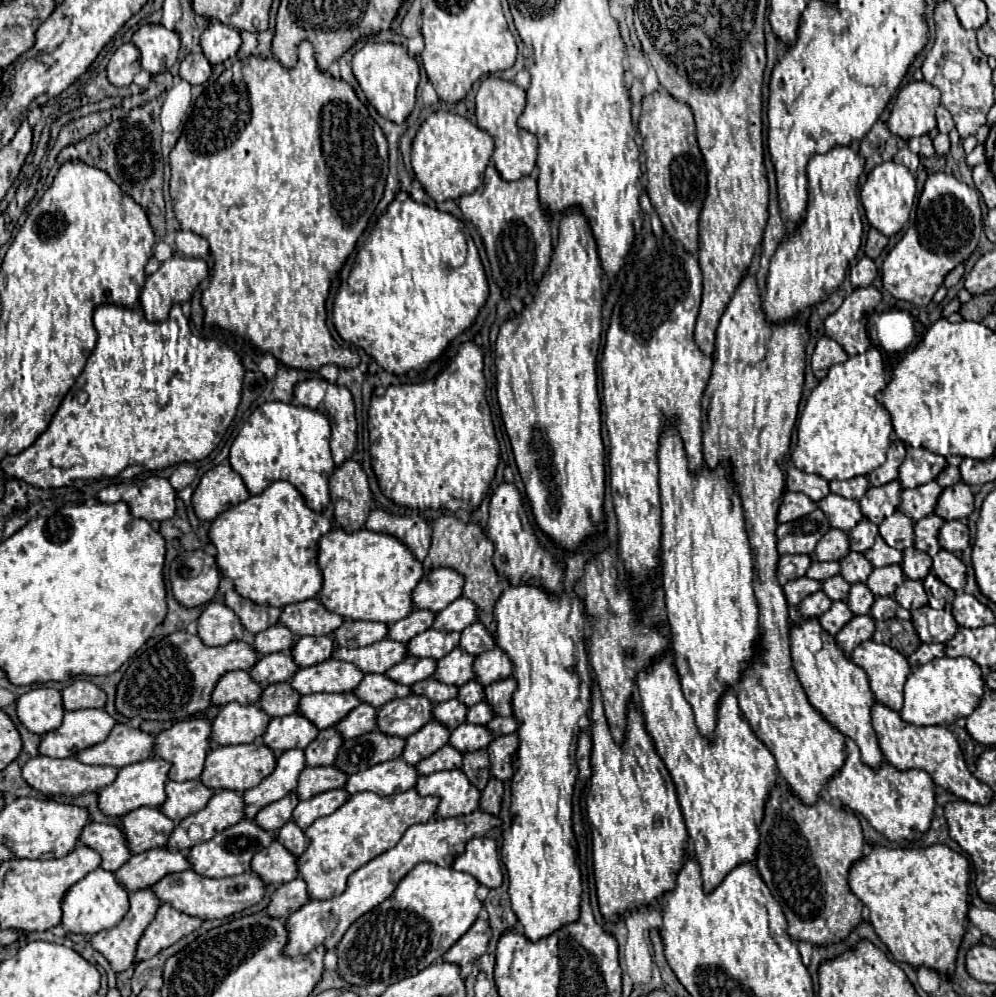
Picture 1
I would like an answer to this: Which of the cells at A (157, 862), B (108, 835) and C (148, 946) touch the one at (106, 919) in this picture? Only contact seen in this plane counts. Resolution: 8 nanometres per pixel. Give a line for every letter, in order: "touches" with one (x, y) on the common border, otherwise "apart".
A: touches (119, 883)
B: touches (105, 869)
C: apart

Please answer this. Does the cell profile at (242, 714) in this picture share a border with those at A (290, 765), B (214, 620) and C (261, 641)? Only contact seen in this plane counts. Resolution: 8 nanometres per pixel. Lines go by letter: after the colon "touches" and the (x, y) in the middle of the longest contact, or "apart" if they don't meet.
A: apart
B: apart
C: apart

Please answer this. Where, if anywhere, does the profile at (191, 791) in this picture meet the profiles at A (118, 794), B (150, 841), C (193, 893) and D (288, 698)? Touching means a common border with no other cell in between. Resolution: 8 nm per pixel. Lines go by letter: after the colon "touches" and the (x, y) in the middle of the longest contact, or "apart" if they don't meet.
A: touches (165, 794)
B: touches (166, 815)
C: apart
D: apart

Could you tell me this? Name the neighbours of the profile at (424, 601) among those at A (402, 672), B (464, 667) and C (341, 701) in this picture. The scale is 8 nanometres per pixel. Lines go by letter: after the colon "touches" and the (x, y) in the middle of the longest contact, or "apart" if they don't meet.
A: apart
B: apart
C: apart

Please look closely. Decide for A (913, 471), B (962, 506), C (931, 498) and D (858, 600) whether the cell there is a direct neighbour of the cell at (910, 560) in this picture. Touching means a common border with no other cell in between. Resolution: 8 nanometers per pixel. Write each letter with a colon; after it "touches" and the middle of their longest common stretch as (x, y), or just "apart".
A: apart
B: apart
C: apart
D: apart

